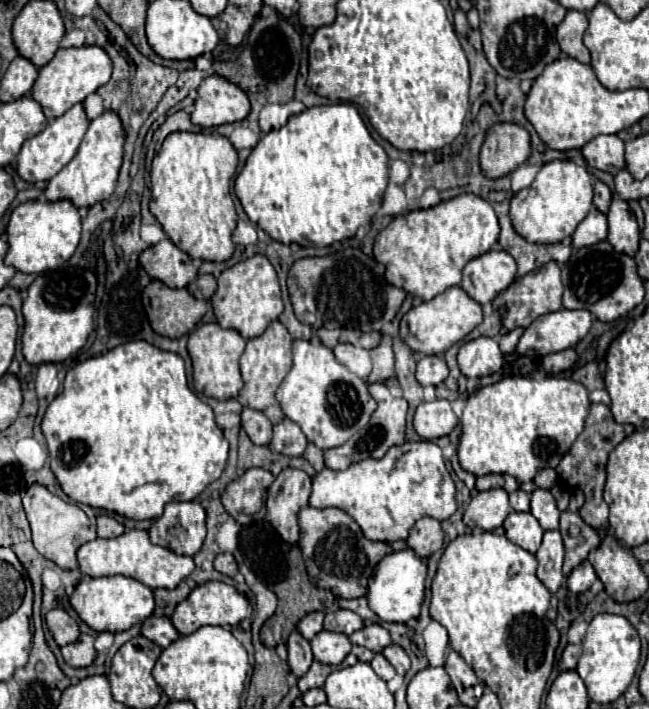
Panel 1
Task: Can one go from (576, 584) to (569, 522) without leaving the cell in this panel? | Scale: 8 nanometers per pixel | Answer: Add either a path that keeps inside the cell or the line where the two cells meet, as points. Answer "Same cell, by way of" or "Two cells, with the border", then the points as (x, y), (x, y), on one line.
Two cells, with the border (566, 579), (570, 576), (570, 573), (578, 565), (580, 565), (580, 563), (583, 563), (585, 560), (587, 560)

